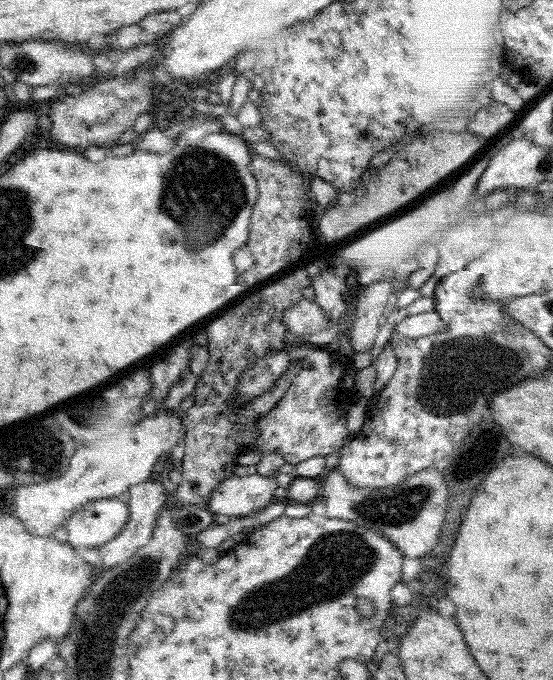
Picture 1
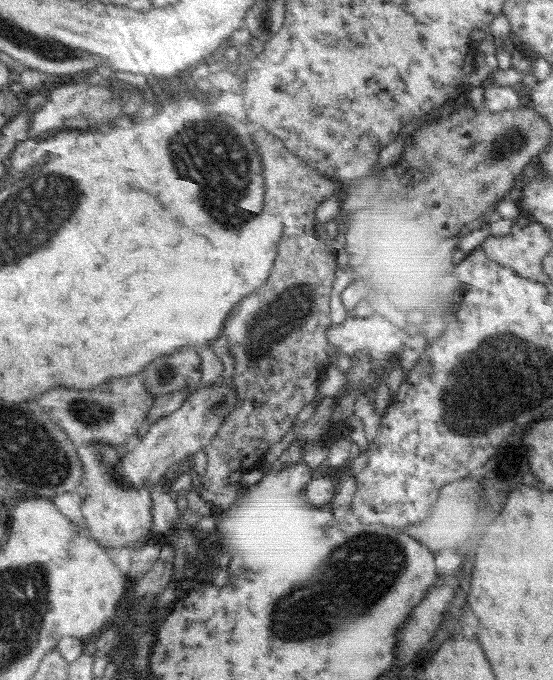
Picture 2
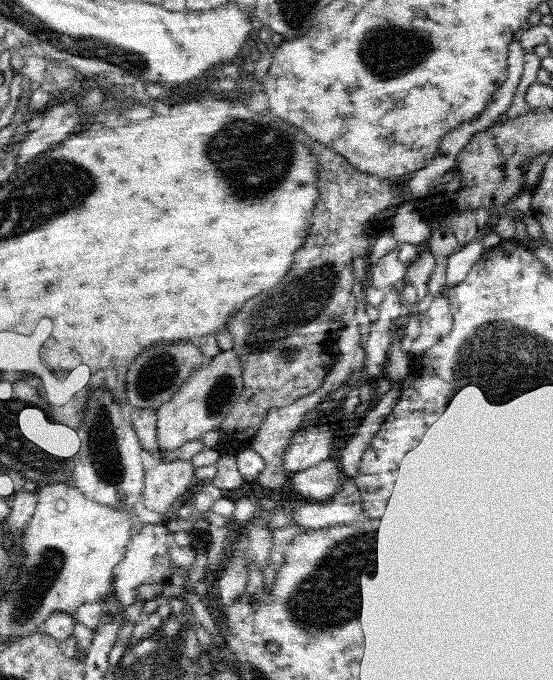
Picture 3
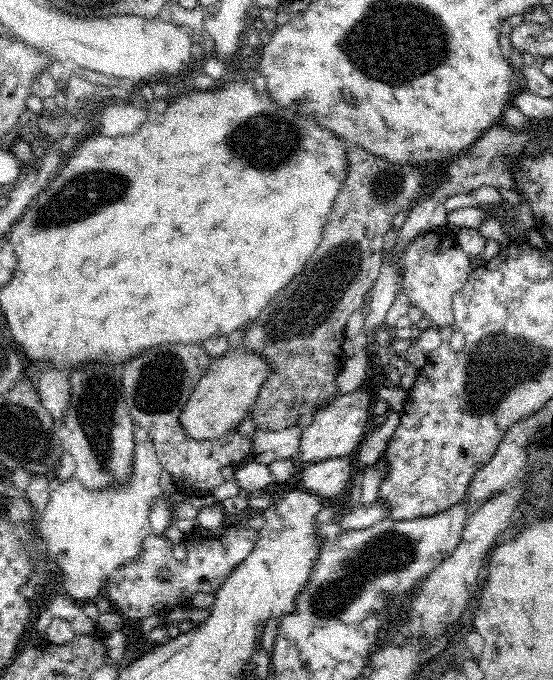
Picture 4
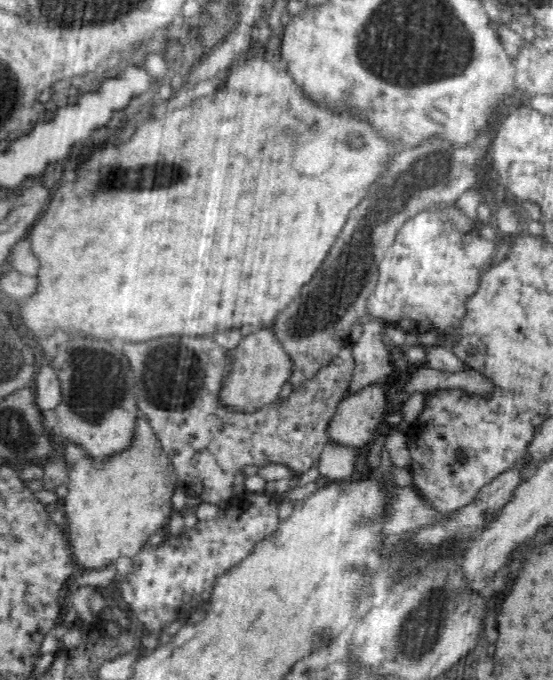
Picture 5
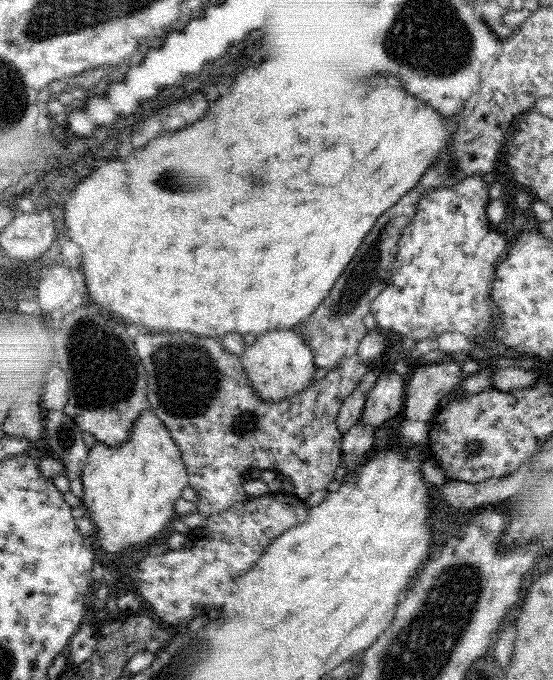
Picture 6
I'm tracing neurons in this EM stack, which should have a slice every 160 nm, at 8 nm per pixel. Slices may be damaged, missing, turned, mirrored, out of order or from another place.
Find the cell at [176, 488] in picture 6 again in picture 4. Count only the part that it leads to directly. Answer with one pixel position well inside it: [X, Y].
[91, 534]

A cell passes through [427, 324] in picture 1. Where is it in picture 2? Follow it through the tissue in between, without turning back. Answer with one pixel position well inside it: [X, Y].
[383, 341]

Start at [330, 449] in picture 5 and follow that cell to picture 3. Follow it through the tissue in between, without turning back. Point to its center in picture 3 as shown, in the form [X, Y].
[320, 484]

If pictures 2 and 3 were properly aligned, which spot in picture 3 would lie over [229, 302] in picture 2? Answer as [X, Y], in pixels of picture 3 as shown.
[221, 293]

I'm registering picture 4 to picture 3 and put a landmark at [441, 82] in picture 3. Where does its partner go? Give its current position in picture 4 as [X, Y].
[427, 85]

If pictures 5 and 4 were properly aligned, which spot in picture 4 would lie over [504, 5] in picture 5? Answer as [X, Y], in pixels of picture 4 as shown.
[504, 11]

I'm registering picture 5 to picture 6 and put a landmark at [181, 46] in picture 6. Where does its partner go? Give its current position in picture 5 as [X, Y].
[179, 44]

